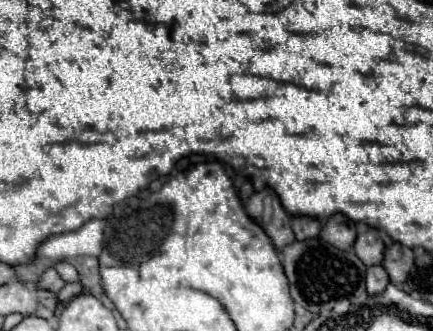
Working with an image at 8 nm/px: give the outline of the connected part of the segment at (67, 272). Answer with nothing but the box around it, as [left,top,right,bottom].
[55,262,79,282]

